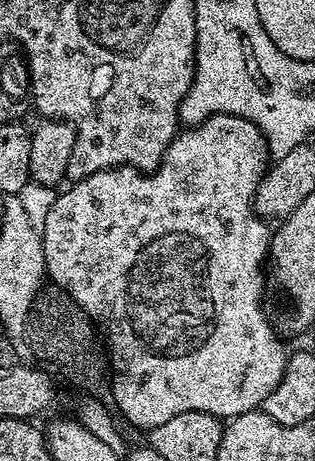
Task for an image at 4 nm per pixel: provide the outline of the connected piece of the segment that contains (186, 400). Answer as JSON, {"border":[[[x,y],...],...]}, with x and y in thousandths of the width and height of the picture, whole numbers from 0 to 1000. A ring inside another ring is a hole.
{"border":[[[686,245],[657,265],[568,286],[492,369],[454,373],[413,360],[371,360],[213,401],[213,412],[149,451],[146,475],[127,482],[156,610],[216,633],[216,642],[229,642],[229,651],[241,651],[241,659],[254,659],[254,668],[267,668],[273,683],[298,696],[343,753],[343,794],[356,805],[346,813],[349,846],[362,852],[362,872],[378,894],[419,922],[441,924],[451,937],[546,911],[546,902],[571,902],[571,894],[660,894],[689,907],[727,911],[790,889],[822,887],[863,842],[889,833],[889,816],[902,816],[914,759],[895,753],[898,735],[838,670],[838,579],[851,568],[863,499],[806,458],[806,421],[848,367],[844,297],[825,278],[813,278],[800,260]]]}

